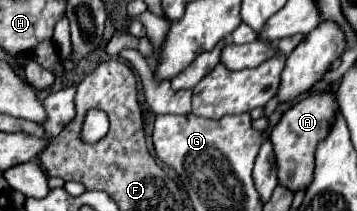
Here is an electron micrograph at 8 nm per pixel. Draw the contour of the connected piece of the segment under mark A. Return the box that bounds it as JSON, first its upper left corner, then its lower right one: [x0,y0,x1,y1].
[270,94,338,192]

